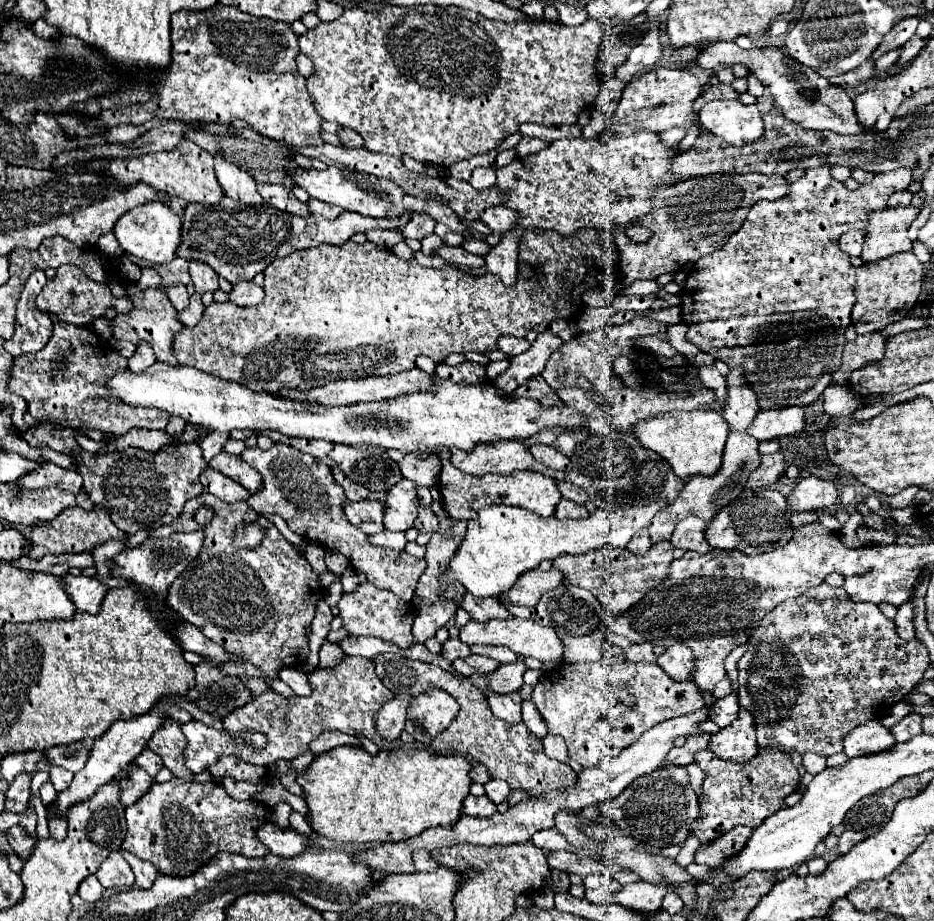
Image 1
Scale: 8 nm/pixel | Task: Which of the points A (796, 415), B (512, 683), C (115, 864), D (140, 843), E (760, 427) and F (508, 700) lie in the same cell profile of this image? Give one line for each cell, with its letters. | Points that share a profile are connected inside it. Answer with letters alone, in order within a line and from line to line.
A E
B
C
D
F

